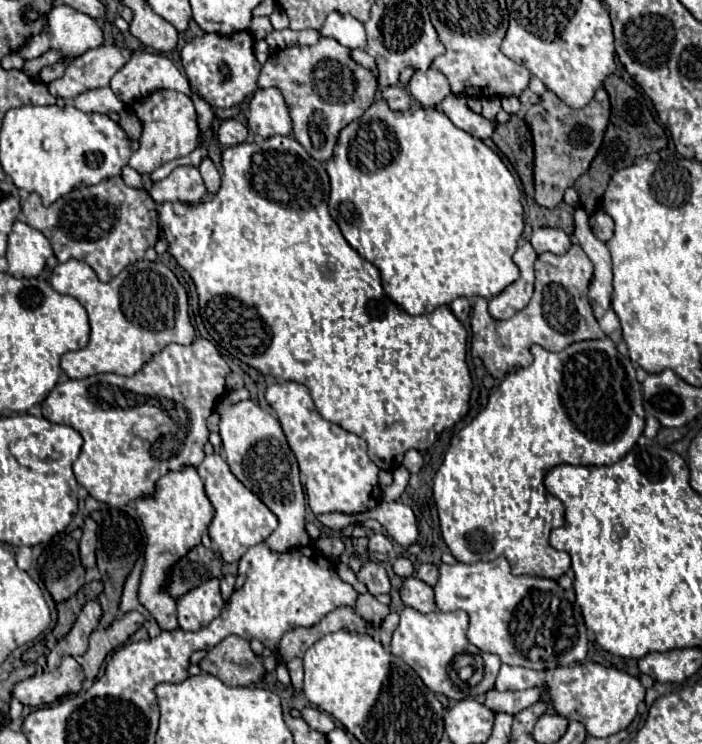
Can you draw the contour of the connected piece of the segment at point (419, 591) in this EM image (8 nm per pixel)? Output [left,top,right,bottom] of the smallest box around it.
[400,576,436,614]

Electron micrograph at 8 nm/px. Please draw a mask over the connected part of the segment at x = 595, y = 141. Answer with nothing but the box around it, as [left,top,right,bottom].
[522,88,610,206]

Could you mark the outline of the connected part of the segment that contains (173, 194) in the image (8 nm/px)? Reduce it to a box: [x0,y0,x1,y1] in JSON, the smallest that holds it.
[150,166,206,202]

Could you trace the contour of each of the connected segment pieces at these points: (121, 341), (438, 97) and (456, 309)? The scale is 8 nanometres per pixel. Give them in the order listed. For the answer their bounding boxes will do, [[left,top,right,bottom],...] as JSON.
[[52,260,194,378],[408,68,452,106],[450,298,472,322]]

